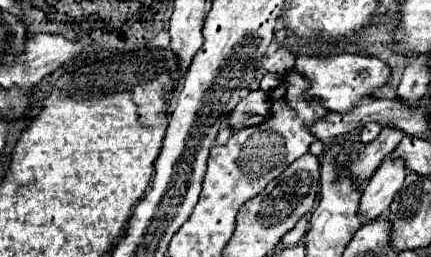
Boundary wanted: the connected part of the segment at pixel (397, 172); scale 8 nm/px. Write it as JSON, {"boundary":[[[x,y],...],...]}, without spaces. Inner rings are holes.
{"boundary":[[[386,156],[362,192],[360,214],[364,216],[364,222],[374,220],[388,212],[394,196],[404,184],[404,178],[406,178],[404,160]]]}

